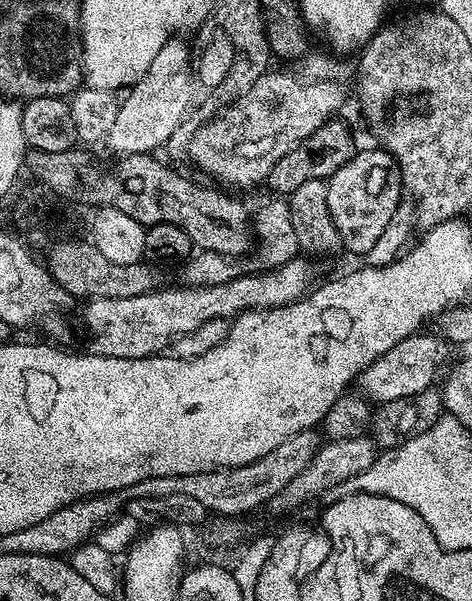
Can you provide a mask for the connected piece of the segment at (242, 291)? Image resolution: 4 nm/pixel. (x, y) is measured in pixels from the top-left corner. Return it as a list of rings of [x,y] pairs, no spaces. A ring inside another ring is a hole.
[[[297,255],[279,268],[256,271],[256,276],[237,274],[229,282],[221,282],[221,286],[160,287],[149,294],[137,294],[137,298],[87,300],[83,324],[91,331],[90,351],[96,356],[113,358],[157,356],[170,349],[178,336],[189,334],[210,320],[234,318],[250,308],[280,308],[297,302],[311,291],[311,279],[315,276],[310,262],[303,259]]]

